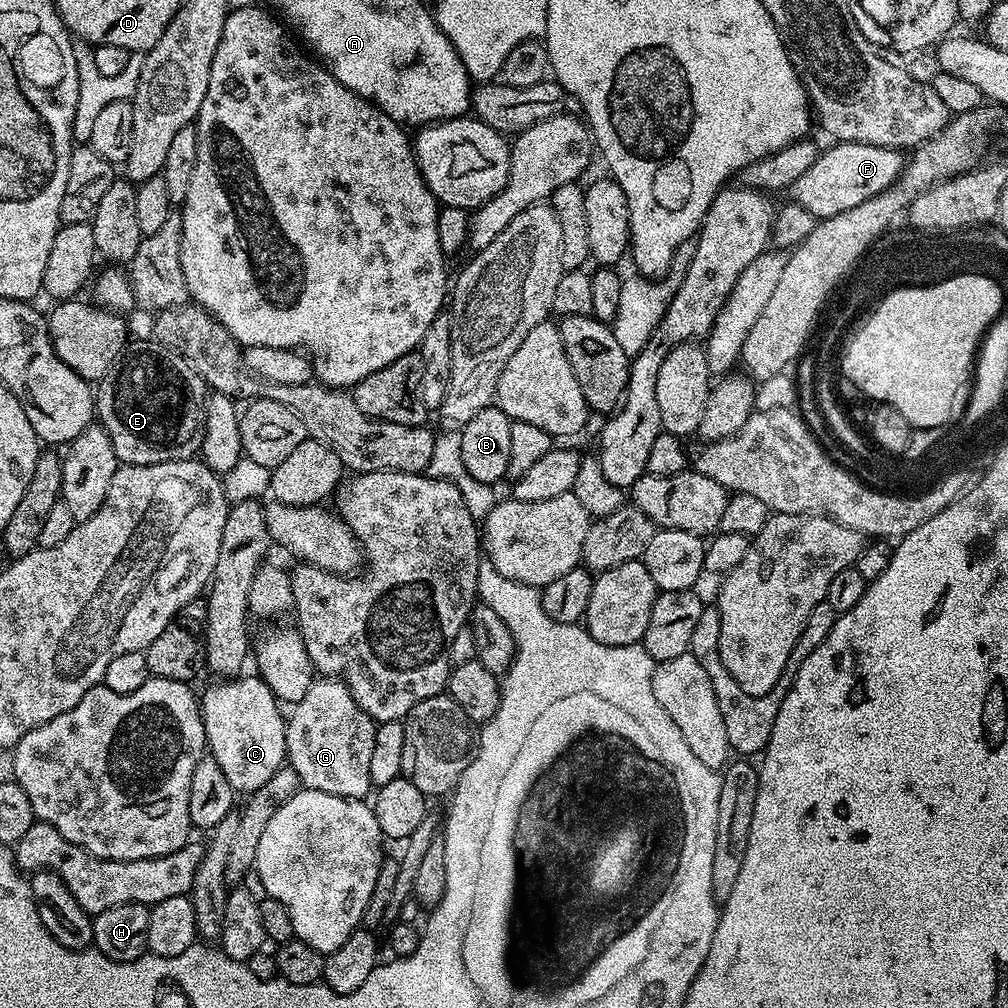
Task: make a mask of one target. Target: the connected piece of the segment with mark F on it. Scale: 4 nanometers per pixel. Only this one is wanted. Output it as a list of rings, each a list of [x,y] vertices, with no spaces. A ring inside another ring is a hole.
[[[839,142],[833,143],[831,146],[833,148],[828,148],[825,152],[823,149],[817,155],[814,166],[810,166],[810,170],[806,170],[806,174],[802,174],[802,178],[798,178],[798,182],[794,182],[790,189],[791,203],[801,204],[806,210],[810,210],[810,214],[814,214],[817,221],[830,218],[834,214],[842,214],[842,210],[850,210],[870,198],[882,194],[904,171],[905,153],[895,148],[866,146],[865,144],[841,144]]]

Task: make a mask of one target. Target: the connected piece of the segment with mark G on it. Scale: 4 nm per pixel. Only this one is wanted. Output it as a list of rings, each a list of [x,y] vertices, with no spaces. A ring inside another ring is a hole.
[[[339,678],[313,679],[306,698],[291,709],[286,720],[287,763],[298,774],[301,785],[310,790],[322,790],[322,794],[334,794],[347,800],[364,800],[373,791],[370,778],[370,758],[374,755],[374,738],[377,721],[372,720],[358,706],[352,691]]]

